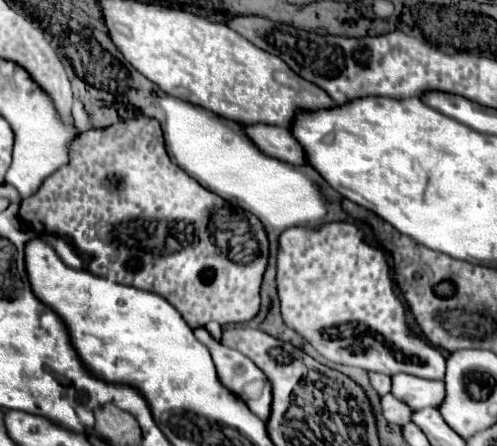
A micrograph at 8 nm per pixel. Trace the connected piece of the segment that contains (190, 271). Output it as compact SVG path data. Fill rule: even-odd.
M132 118L102 130L76 134L68 146L70 162L48 176L36 194L20 204L20 218L34 232L70 238L74 248L88 256L88 272L112 282L134 286L166 298L192 330L210 320L224 324L248 322L260 308L260 284L268 262L268 238L262 222L202 188L180 170L166 154L162 130L154 118ZM214 268L214 280L206 282L202 272Z

